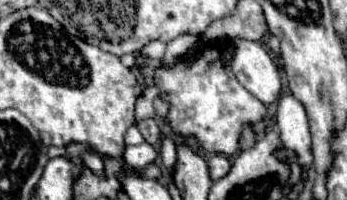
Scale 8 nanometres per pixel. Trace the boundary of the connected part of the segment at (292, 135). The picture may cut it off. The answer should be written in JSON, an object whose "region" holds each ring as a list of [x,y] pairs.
{"region":[[[282,94],[278,100],[276,122],[282,144],[296,154],[306,174],[312,164],[312,144],[310,144],[308,118],[302,102],[296,100],[292,94]]]}

